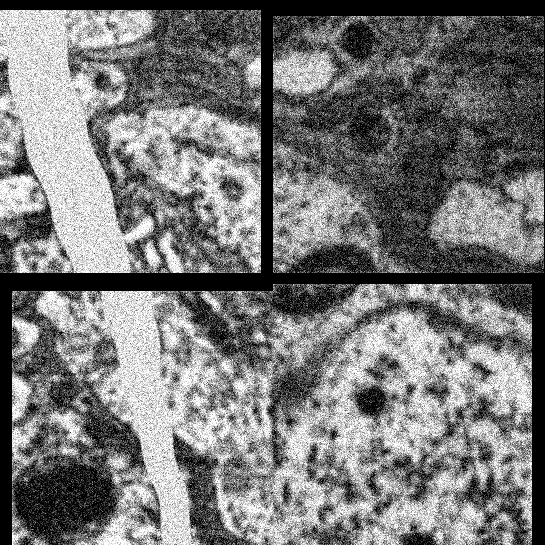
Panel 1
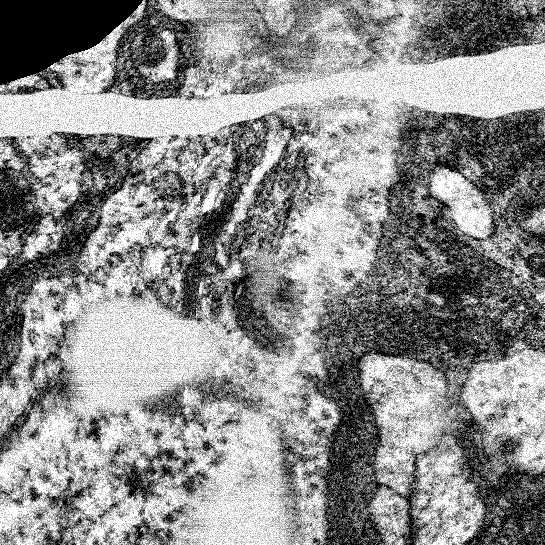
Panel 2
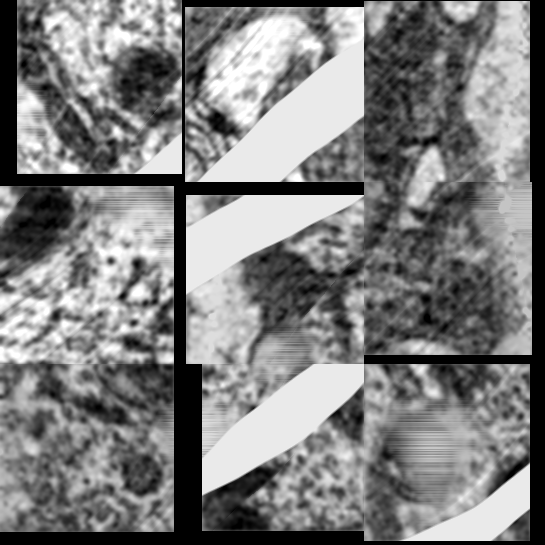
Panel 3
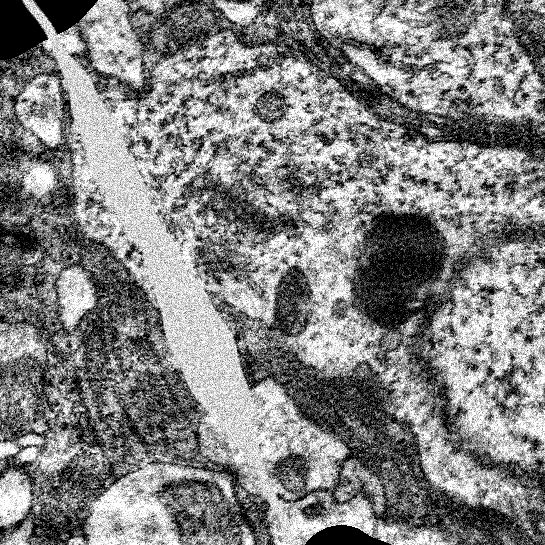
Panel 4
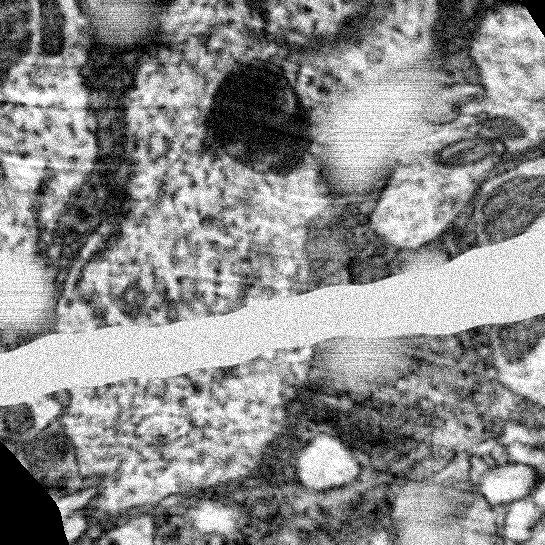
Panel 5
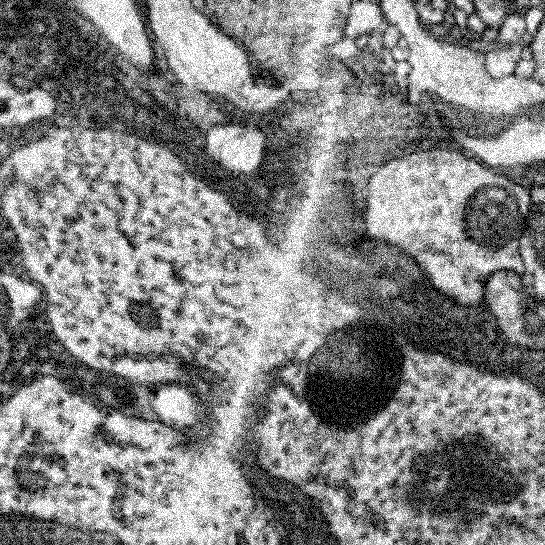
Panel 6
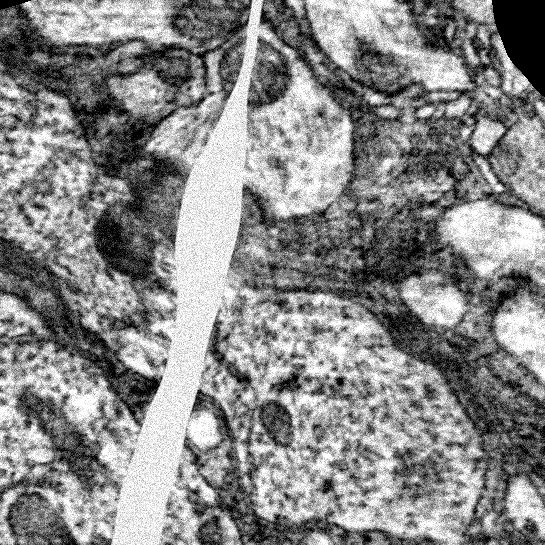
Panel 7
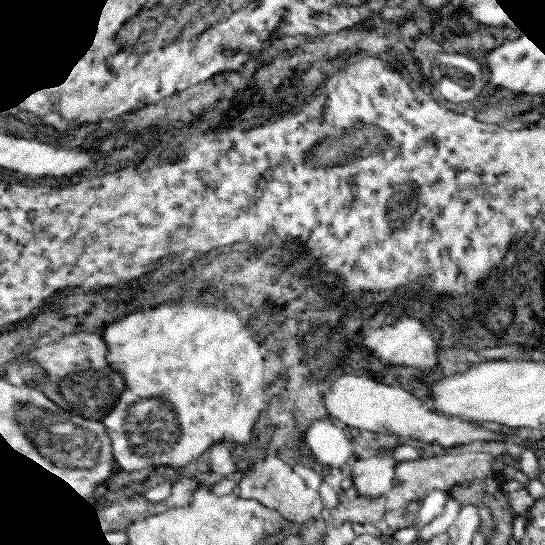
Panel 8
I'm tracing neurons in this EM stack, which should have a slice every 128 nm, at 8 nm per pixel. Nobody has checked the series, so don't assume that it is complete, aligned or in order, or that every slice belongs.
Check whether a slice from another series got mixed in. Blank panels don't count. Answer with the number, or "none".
none

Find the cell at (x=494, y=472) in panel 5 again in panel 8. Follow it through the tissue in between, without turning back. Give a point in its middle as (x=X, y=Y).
(x=371, y=477)

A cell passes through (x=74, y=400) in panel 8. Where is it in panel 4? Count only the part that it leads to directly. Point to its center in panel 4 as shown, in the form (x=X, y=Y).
(x=363, y=478)

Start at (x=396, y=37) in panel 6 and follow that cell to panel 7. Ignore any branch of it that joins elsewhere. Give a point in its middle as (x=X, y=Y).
(x=453, y=108)

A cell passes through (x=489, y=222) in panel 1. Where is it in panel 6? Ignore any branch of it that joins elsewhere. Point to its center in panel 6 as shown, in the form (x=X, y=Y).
(x=458, y=220)

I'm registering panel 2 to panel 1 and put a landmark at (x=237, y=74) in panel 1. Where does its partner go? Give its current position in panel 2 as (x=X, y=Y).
(x=458, y=174)

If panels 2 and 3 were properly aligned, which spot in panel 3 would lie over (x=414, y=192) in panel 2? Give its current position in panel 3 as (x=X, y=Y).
(x=454, y=177)

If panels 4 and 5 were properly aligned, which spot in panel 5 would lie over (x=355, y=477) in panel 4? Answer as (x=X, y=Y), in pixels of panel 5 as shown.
(x=462, y=113)

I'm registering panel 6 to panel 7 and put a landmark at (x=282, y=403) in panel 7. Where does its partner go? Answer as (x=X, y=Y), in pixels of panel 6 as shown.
(x=162, y=312)

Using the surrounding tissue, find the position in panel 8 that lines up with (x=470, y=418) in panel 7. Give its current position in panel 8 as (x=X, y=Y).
(x=499, y=287)

